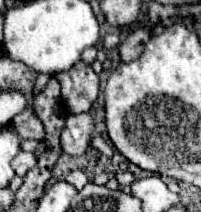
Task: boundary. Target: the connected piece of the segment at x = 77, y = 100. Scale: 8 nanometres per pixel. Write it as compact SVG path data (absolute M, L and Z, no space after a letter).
M77 60L73 68L59 72L57 82L61 84L61 96L69 114L89 112L99 94L99 78L89 64Z

